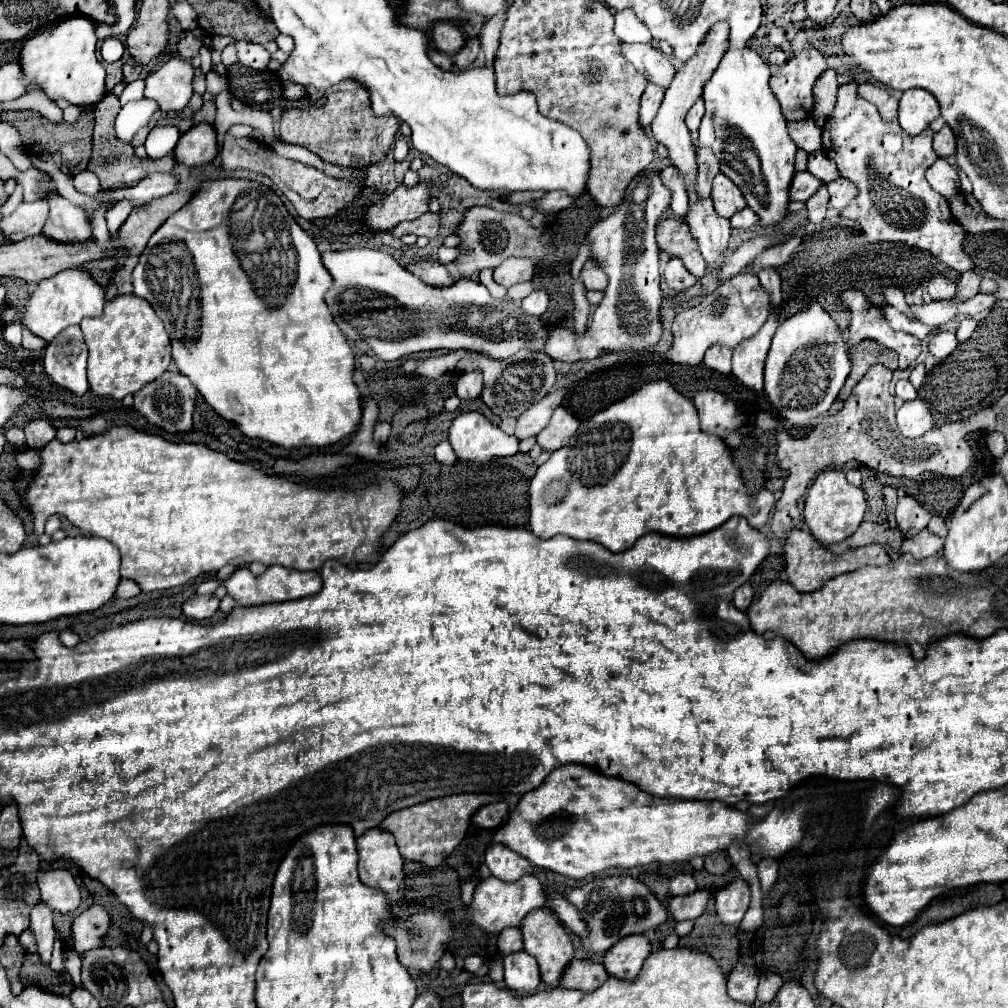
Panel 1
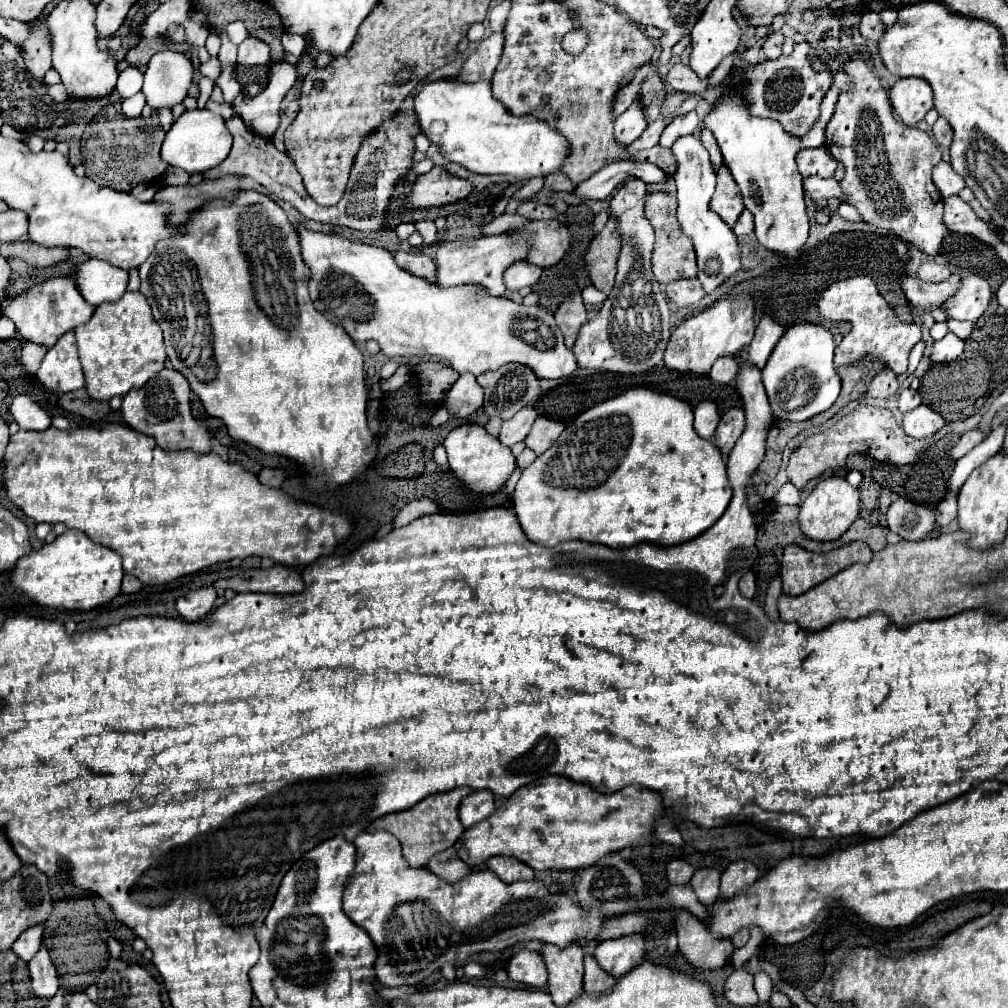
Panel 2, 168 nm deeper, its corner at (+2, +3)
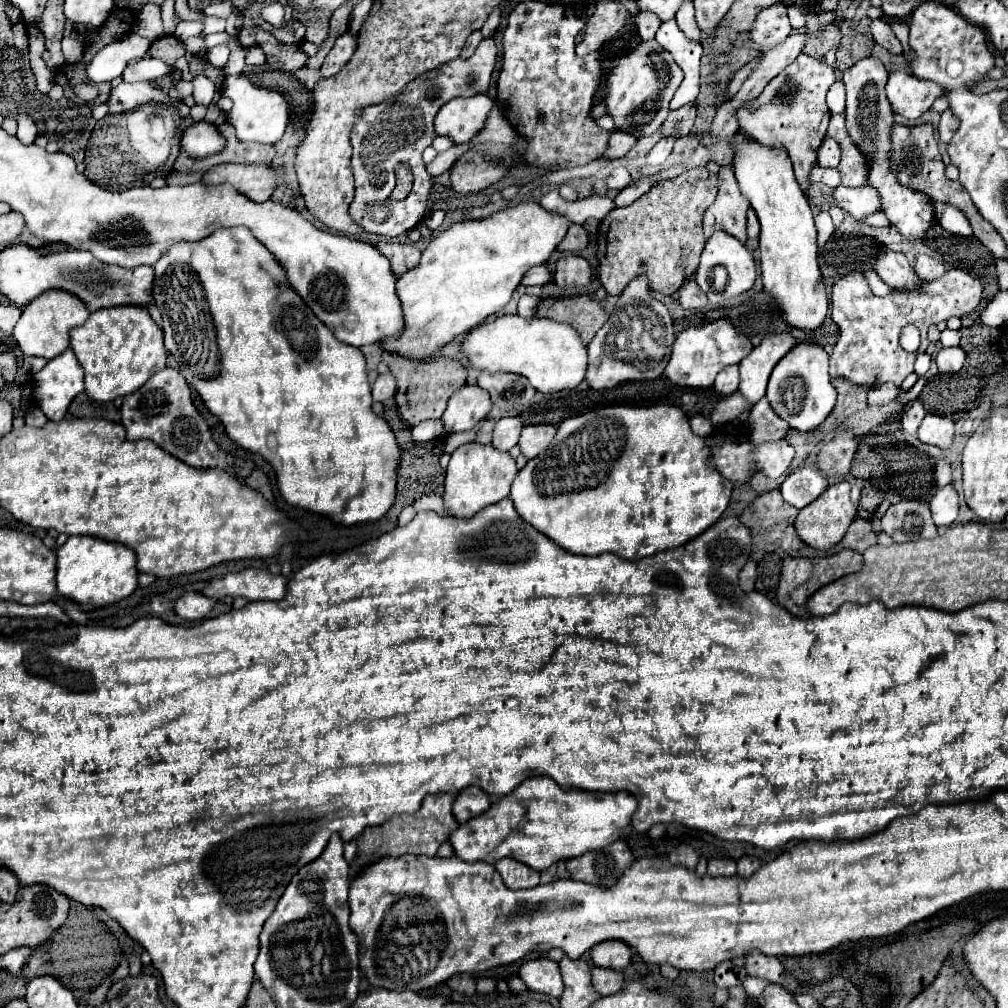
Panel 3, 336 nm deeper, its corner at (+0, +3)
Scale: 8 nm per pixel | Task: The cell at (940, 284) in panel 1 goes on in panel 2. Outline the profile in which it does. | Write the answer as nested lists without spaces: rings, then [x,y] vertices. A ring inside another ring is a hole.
[[[925,261],[921,267],[919,267],[919,271],[917,271],[917,275],[919,275],[919,279],[923,279],[923,281],[945,281],[949,275],[951,275],[951,271],[945,267],[945,265],[939,265],[939,263],[935,263],[935,261]]]

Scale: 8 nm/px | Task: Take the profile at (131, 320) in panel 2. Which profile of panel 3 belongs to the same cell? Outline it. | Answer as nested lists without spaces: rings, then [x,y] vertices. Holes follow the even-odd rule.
[[[141,305],[107,307],[91,313],[83,325],[71,329],[71,349],[85,369],[85,393],[101,403],[137,391],[167,363],[163,331],[151,319],[149,309]]]

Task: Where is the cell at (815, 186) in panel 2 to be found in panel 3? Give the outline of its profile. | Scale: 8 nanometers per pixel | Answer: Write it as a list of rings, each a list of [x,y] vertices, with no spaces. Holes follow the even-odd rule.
[[[839,185],[833,189],[833,201],[837,207],[845,209],[853,217],[861,219],[873,211],[879,211],[879,193],[869,187],[845,187]]]

